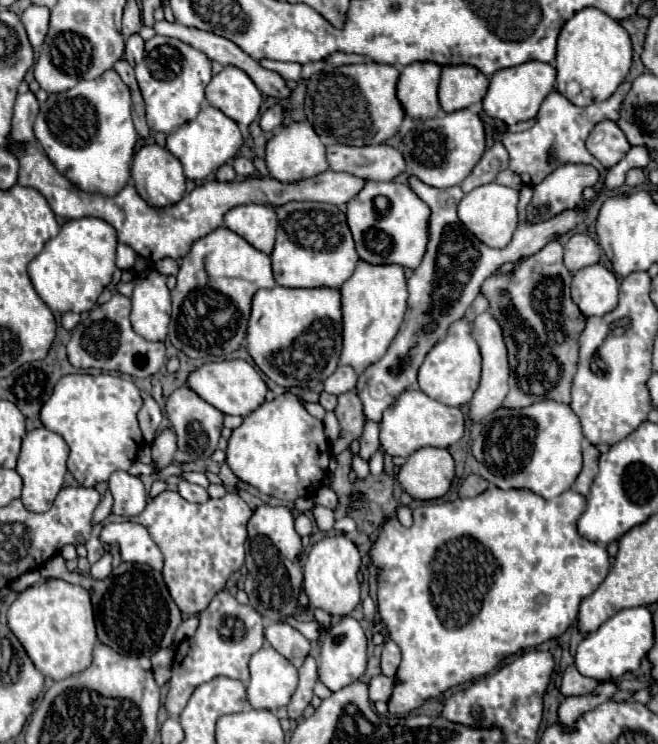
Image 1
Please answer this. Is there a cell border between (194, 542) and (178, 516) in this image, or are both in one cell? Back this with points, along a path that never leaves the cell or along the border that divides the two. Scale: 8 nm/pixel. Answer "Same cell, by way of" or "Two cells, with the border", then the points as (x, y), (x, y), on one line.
Same cell, by way of (177, 534)

